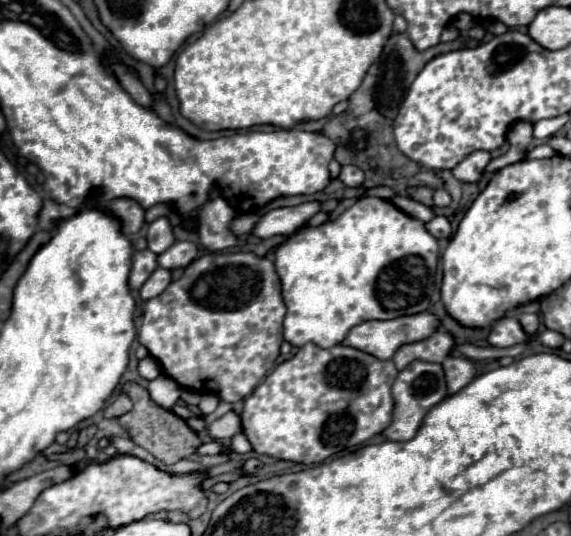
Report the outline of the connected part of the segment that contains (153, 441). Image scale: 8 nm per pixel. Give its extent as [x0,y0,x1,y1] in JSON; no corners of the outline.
[118,383,200,463]

